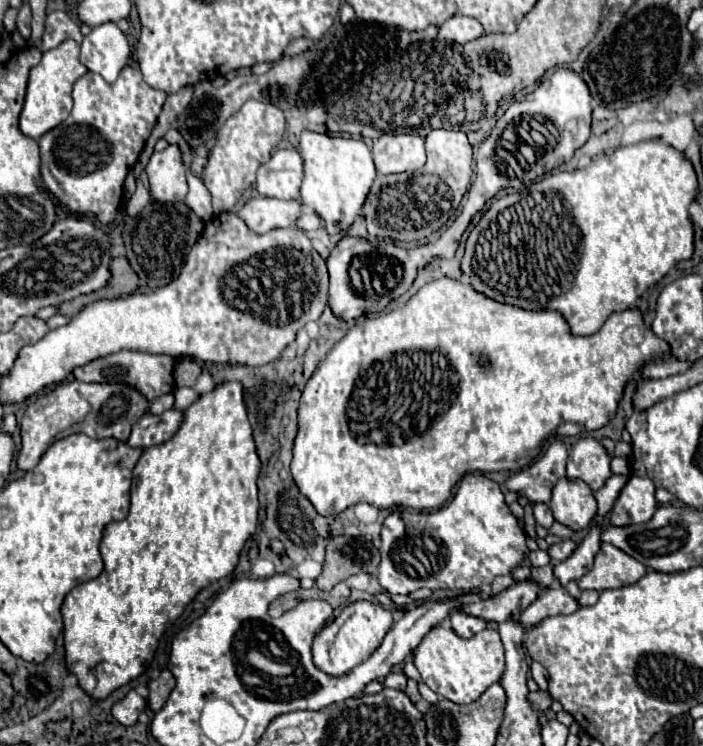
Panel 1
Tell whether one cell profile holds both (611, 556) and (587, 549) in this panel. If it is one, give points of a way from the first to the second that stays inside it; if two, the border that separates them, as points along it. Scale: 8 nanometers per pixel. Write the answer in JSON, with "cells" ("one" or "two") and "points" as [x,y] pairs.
{"cells":"two","points":[[577,581],[581,579],[583,575],[586,575],[590,571],[592,564],[594,564],[595,557],[597,556],[597,553],[600,551],[602,543]]}

